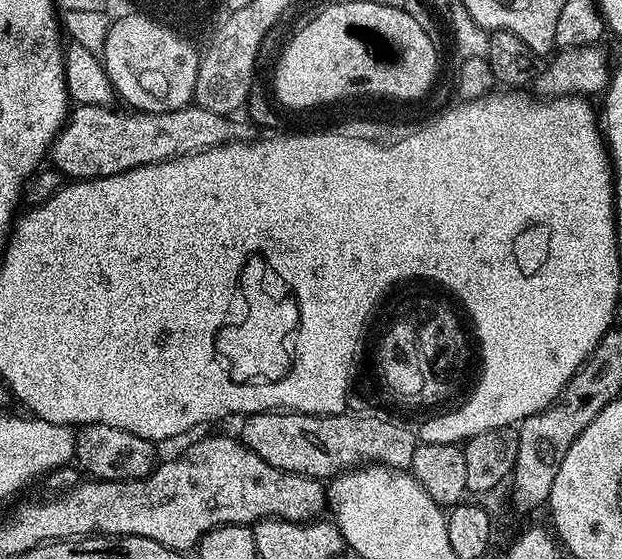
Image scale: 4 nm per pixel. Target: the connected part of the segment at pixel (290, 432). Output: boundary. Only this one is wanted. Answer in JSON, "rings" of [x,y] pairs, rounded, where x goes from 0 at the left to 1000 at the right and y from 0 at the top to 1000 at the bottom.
{"rings":[[[424,735],[415,742],[402,742],[384,773],[384,784],[394,798],[404,801],[429,832],[442,832],[442,839],[466,843],[476,850],[492,850],[502,857],[518,860],[534,859],[537,853],[572,839],[582,832],[611,832],[627,835],[637,843],[658,843],[661,818],[667,818],[667,803],[674,791],[661,767],[637,748],[592,750],[574,739],[550,739],[545,742],[481,742],[476,739],[453,739],[450,735]]]}

